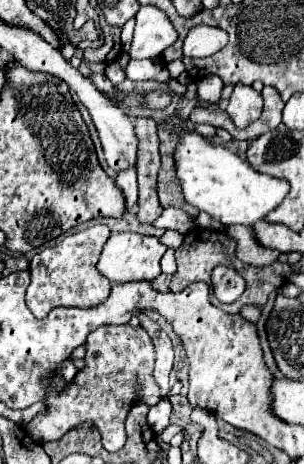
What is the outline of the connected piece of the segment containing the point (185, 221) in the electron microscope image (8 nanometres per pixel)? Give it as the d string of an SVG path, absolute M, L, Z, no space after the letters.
M166 207L162 211L162 215L152 225L158 227L158 229L166 229L166 231L172 229L172 231L178 231L182 235L194 229L192 217L188 213L184 213L184 211L180 211L180 209L176 209L176 207Z

